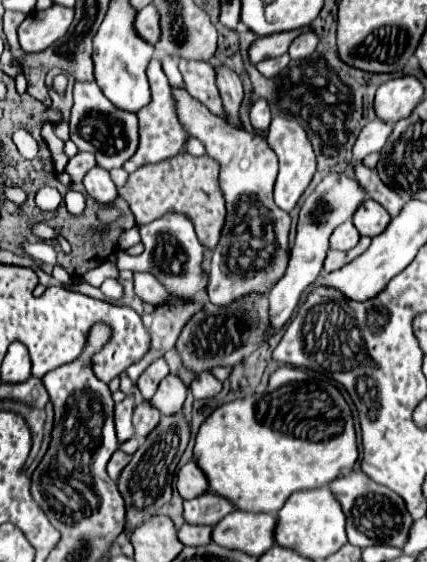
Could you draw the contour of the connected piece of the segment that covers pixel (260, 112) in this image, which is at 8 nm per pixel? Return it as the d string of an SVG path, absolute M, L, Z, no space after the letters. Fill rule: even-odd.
M263 98L253 100L251 110L249 110L249 118L251 118L251 124L257 132L265 132L271 122L271 110L269 110L267 100L263 100Z

